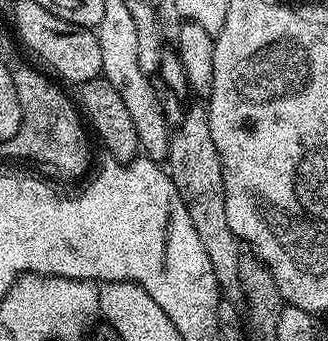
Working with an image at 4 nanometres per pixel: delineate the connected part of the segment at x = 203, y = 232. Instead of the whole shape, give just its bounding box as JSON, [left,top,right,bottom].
[165,107,243,306]

